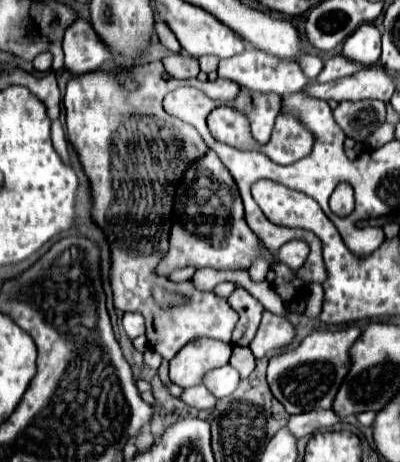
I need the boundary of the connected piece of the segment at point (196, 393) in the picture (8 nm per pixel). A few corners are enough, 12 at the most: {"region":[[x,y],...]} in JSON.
{"region":[[204,385],[184,389],[180,401],[196,409],[212,409],[216,397]]}

